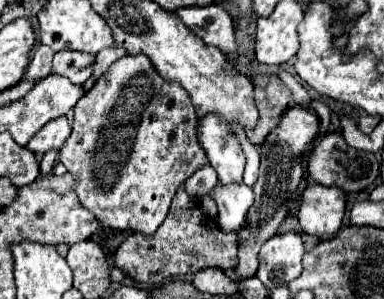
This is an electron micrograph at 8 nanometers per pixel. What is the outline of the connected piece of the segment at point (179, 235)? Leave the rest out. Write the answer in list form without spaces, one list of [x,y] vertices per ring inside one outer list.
[[[183,183],[173,197],[169,215],[161,229],[149,237],[141,233],[129,235],[115,253],[115,267],[123,269],[131,279],[141,283],[159,283],[171,275],[197,273],[205,267],[219,267],[229,271],[237,265],[237,245],[237,235],[223,233],[217,223],[203,213],[199,199],[187,195]]]

